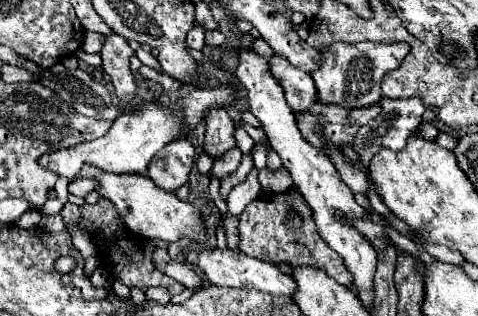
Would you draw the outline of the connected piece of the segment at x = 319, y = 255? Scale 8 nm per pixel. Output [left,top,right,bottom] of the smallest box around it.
[238,191,352,285]

